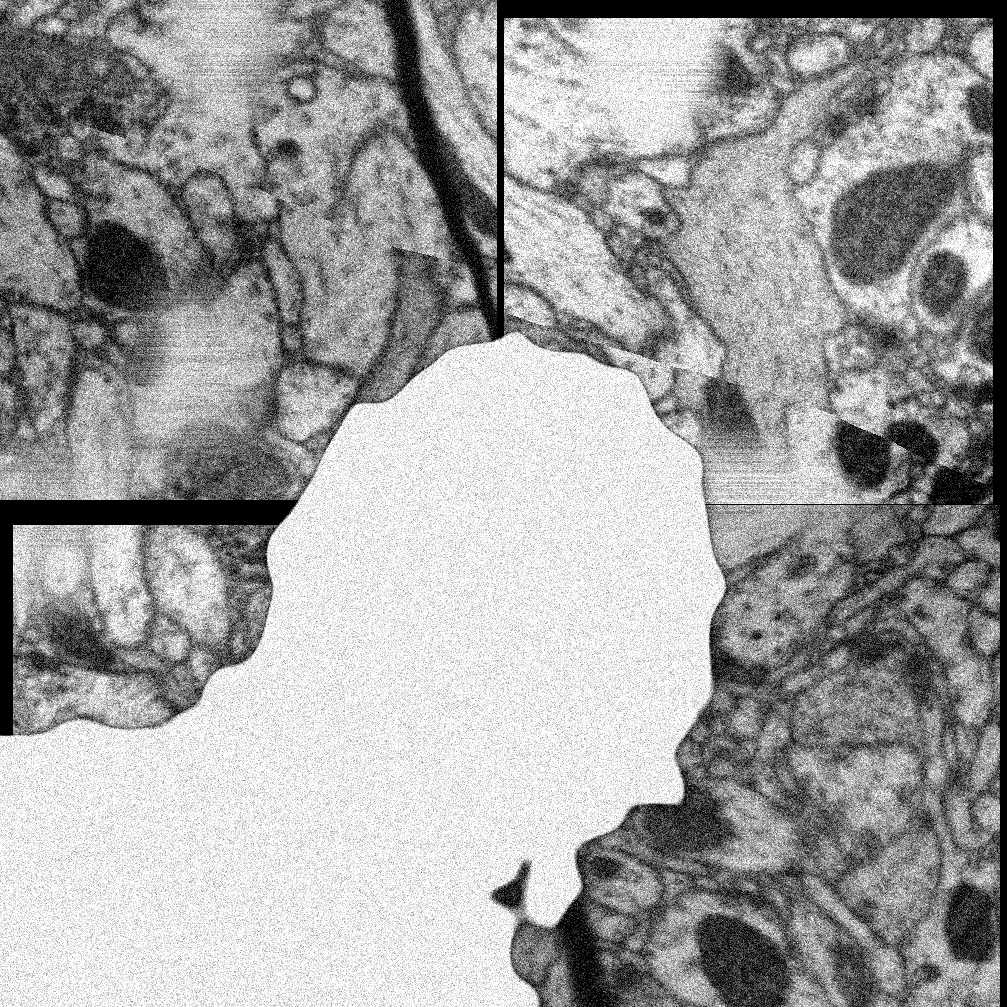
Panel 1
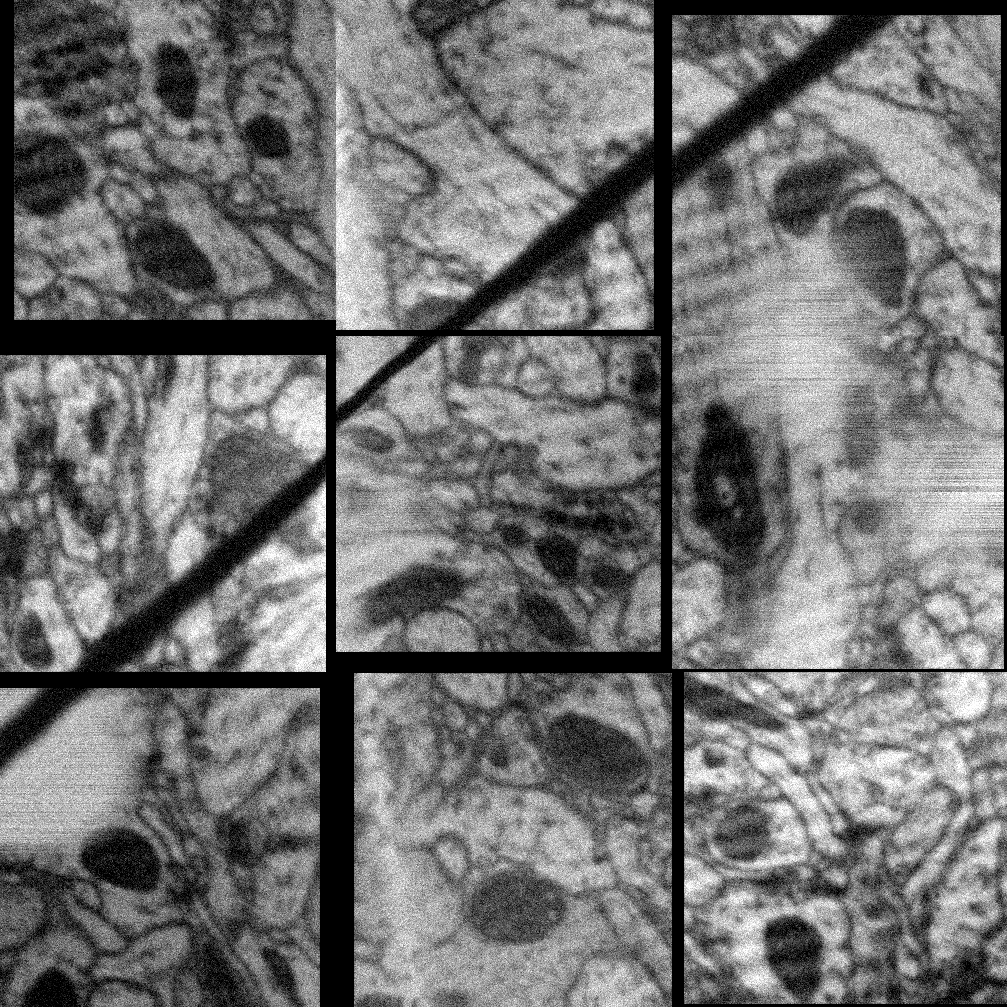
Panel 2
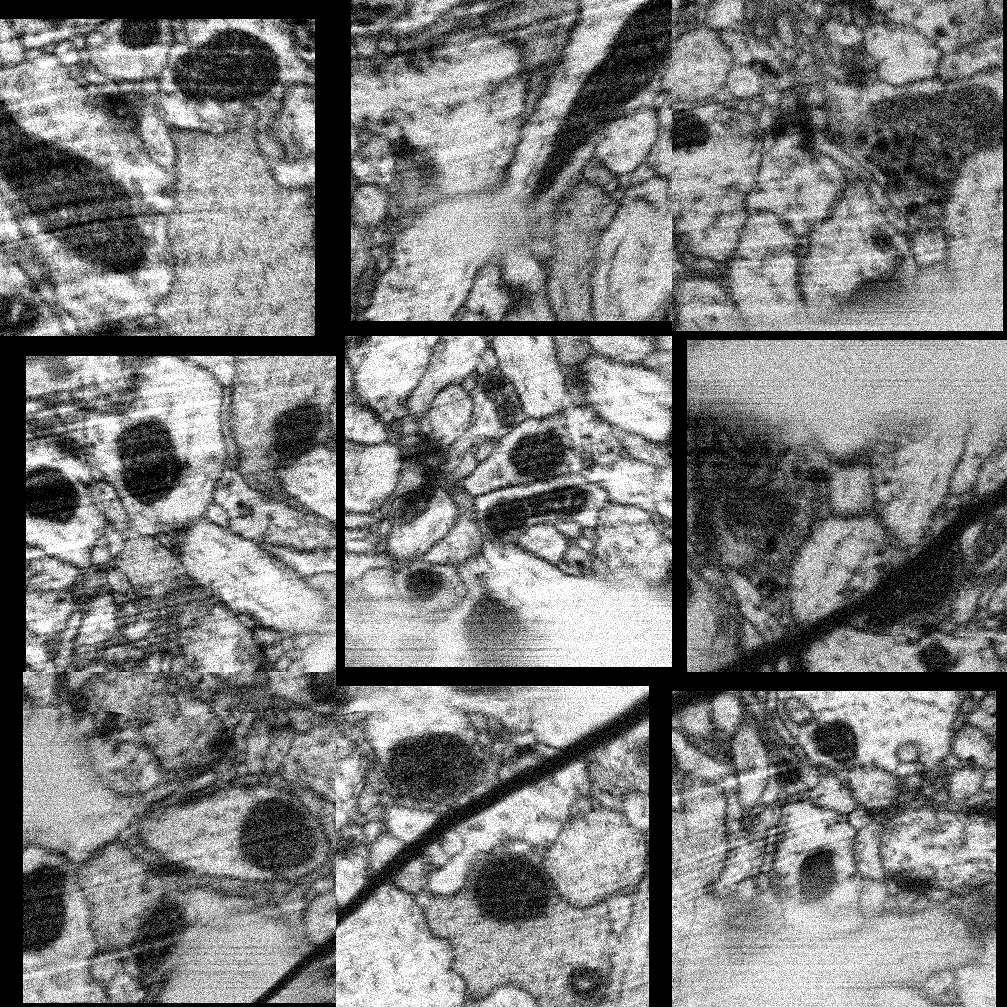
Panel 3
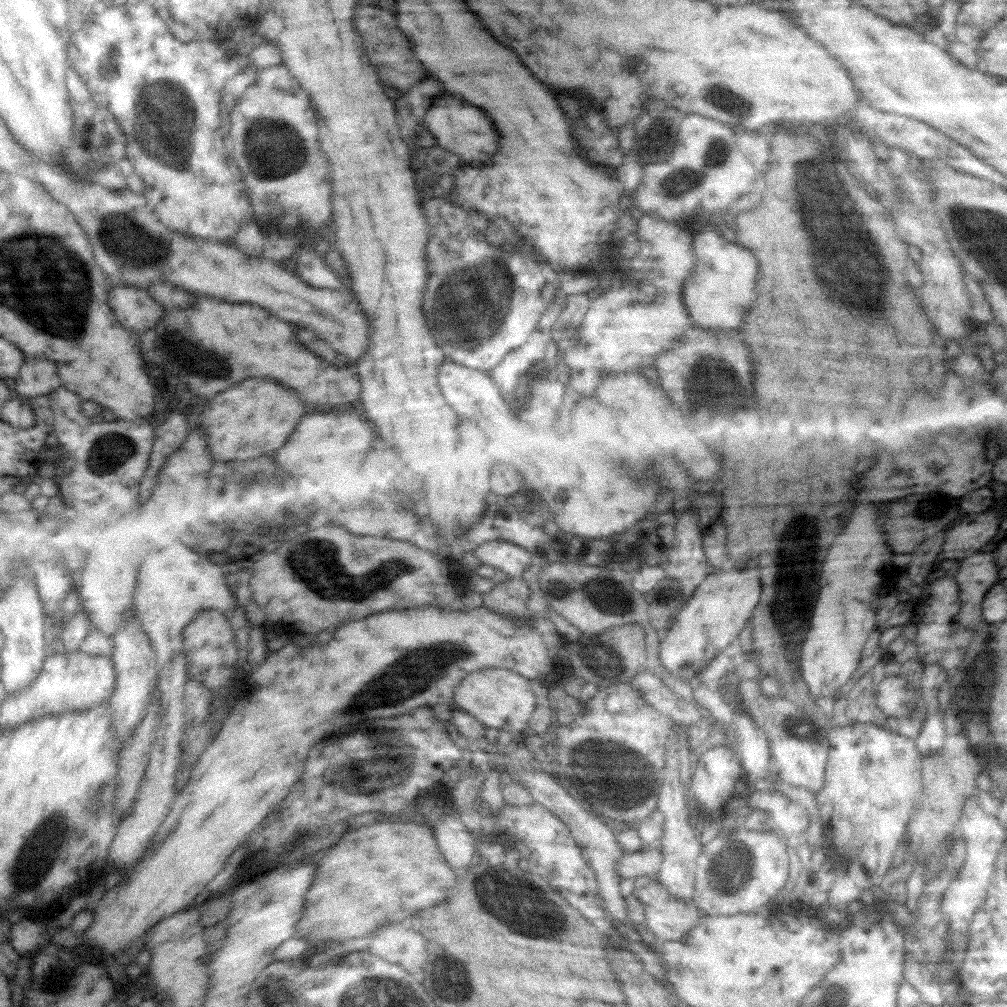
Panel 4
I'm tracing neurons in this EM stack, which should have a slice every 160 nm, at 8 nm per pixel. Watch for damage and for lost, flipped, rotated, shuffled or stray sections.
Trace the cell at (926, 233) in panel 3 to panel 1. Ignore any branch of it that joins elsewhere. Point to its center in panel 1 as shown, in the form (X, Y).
(55, 186)

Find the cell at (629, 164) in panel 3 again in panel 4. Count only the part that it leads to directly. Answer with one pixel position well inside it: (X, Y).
(462, 129)

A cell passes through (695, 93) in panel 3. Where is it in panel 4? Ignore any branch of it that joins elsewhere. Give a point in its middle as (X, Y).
(388, 51)

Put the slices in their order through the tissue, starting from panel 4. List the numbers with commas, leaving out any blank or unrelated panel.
4, 2, 1, 3

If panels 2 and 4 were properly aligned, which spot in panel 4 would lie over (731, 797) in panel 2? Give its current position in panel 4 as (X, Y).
(734, 817)

